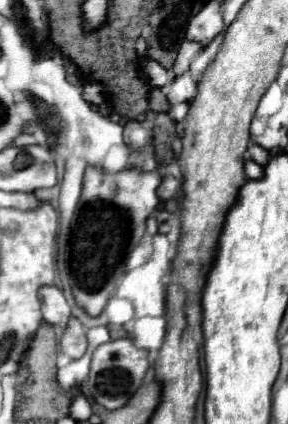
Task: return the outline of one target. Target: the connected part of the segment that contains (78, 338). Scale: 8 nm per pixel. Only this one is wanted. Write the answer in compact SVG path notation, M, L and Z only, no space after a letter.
M71 318L67 324L67 330L61 336L59 348L63 354L67 354L69 358L77 360L85 354L87 350L87 338L85 338L85 328L77 318Z

